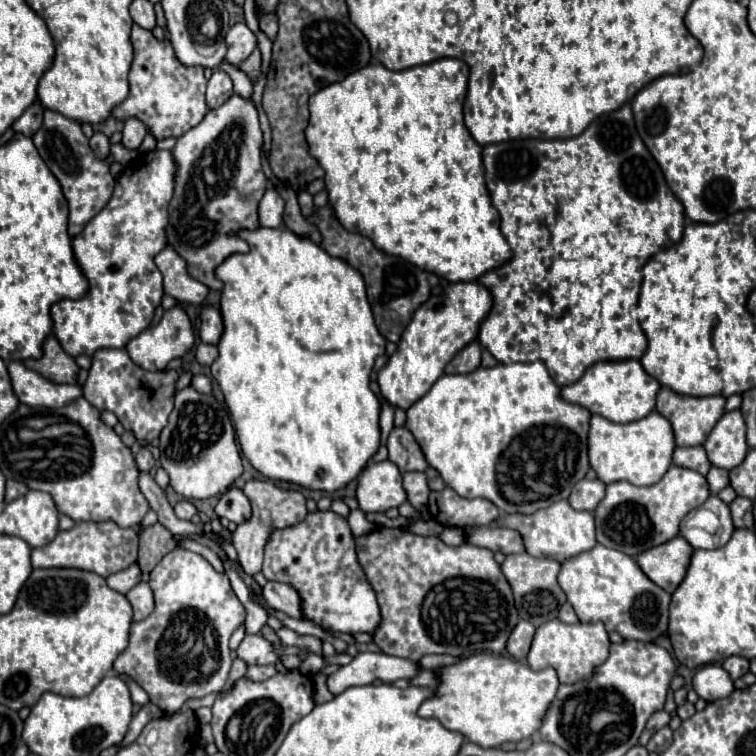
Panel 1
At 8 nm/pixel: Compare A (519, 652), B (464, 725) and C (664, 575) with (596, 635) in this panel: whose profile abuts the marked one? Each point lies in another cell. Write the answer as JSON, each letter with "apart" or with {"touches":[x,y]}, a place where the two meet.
{"A":{"touches":[530,644]},"B":{"touches":[544,668]},"C":"apart"}

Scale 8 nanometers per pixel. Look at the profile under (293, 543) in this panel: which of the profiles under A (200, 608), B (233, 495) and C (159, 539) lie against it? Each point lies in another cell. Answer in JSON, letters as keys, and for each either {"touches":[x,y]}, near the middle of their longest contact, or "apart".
{"A":"apart","B":"apart","C":"apart"}

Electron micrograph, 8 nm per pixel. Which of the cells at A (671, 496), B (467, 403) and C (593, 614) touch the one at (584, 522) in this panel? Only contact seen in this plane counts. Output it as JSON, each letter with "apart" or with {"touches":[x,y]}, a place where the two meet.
{"A":{"touches":[594,526]},"B":{"touches":[536,510]},"C":{"touches":[579,553]}}

